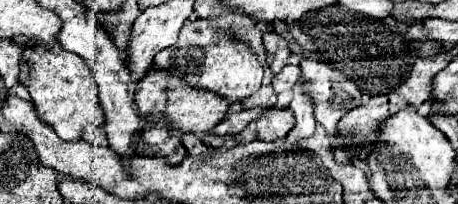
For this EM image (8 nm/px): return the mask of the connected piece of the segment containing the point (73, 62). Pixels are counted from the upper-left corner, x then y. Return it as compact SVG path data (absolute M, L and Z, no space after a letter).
M59 44L53 50L47 50L45 46L25 48L21 58L19 82L29 90L39 120L51 126L61 140L67 142L79 140L89 124L95 126L103 124L103 110L99 104L97 82L95 76L91 74L91 68L87 66L87 62L63 50Z

